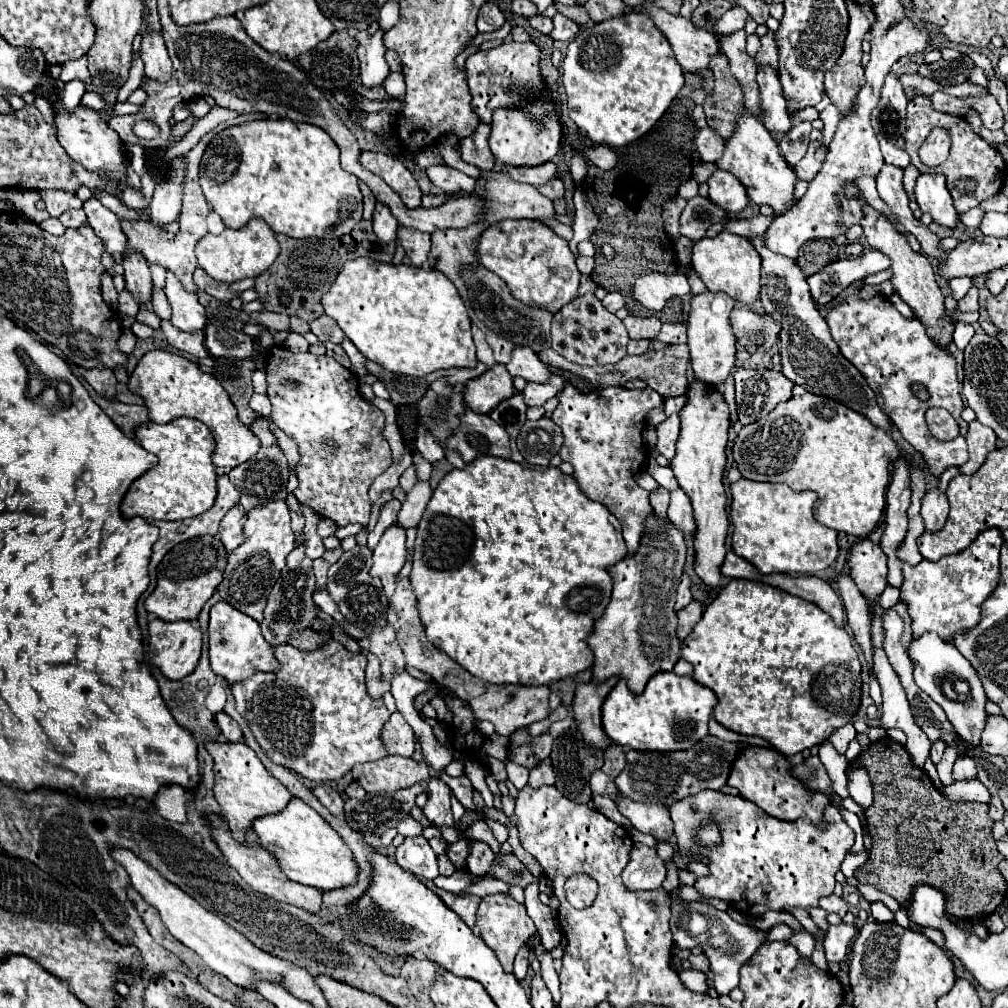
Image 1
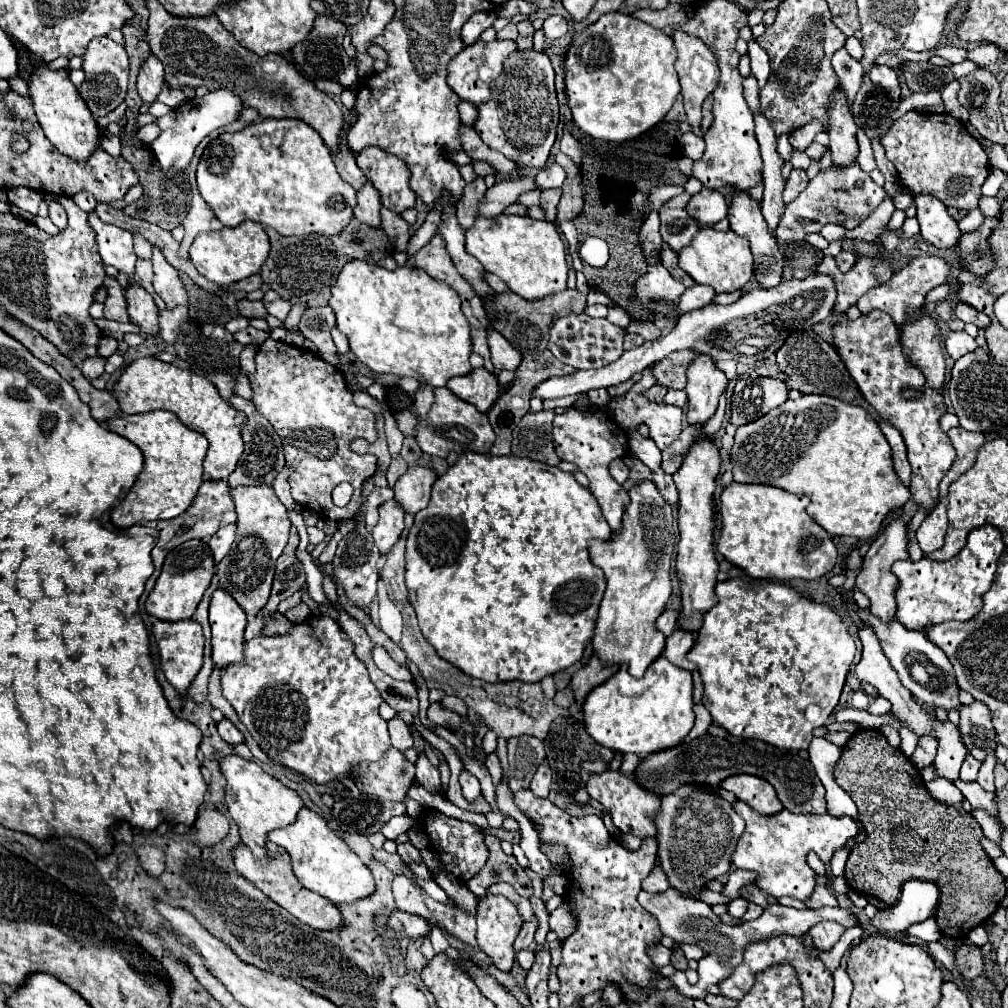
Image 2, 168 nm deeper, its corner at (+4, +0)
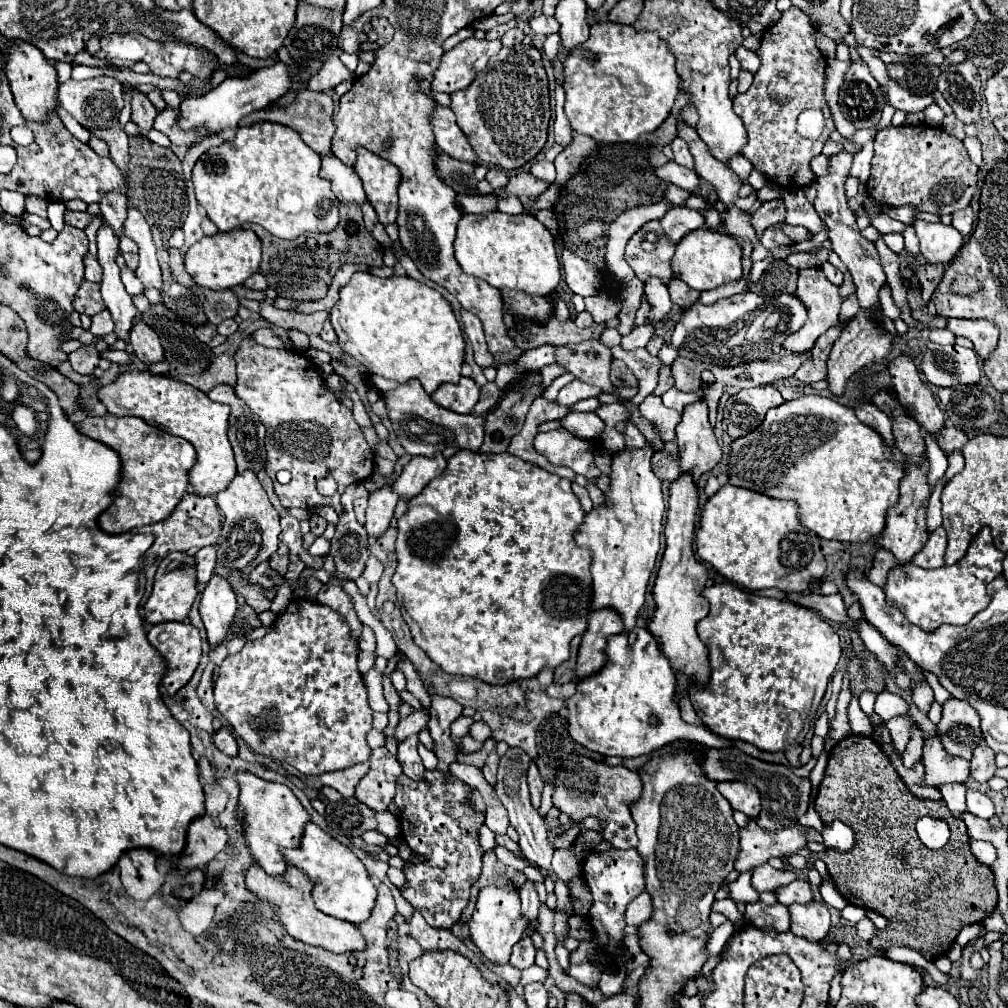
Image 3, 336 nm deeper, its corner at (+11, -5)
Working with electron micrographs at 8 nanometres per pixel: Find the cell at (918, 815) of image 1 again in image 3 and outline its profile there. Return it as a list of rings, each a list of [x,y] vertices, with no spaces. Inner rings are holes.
[[[848,735],[834,745],[834,749],[830,751],[826,775],[818,787],[816,811],[820,813],[820,819],[824,823],[832,819],[840,819],[840,821],[848,821],[848,825],[856,829],[858,845],[856,849],[852,849],[852,853],[836,853],[828,849],[822,855],[814,855],[814,859],[818,857],[824,859],[830,877],[834,879],[838,891],[848,903],[878,911],[890,921],[888,929],[870,941],[872,947],[882,949],[890,945],[906,945],[910,949],[920,951],[926,959],[936,959],[950,949],[950,945],[954,943],[956,935],[964,925],[984,921],[984,917],[988,917],[992,909],[996,909],[998,891],[994,885],[994,875],[990,867],[978,863],[976,857],[970,853],[964,821],[954,819],[942,799],[924,801],[912,795],[910,789],[900,779],[900,775],[896,773],[896,769],[892,767],[888,755],[872,737]],[[924,815],[944,819],[950,825],[952,837],[942,849],[928,849],[918,839],[914,823]]]

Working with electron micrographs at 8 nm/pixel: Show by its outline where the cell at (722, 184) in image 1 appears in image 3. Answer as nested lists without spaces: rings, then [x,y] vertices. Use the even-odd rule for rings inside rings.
[[[672,207],[662,219],[660,219],[664,231],[672,241],[680,241],[684,235],[688,235],[694,229],[704,227],[704,215],[700,211],[688,209],[688,207]]]

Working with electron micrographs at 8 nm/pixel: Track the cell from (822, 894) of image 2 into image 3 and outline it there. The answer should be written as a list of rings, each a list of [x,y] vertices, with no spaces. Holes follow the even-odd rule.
[[[802,879],[792,881],[792,883],[788,883],[786,887],[780,887],[780,889],[776,891],[776,895],[778,895],[778,901],[780,901],[782,905],[786,905],[786,907],[790,907],[790,905],[794,905],[794,903],[808,905],[808,903],[814,901],[810,883],[808,883],[808,881],[802,881]]]

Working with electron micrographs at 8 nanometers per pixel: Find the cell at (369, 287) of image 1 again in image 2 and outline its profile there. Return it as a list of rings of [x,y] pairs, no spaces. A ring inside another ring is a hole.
[[[351,260],[343,266],[335,286],[331,288],[329,306],[333,308],[337,316],[339,330],[347,334],[351,350],[373,372],[413,376],[419,382],[431,384],[431,386],[445,386],[449,378],[471,372],[469,322],[461,312],[459,294],[447,284],[433,280],[431,276],[427,276],[427,272],[419,268],[399,266],[393,272],[389,272],[385,268],[379,268],[361,260]]]

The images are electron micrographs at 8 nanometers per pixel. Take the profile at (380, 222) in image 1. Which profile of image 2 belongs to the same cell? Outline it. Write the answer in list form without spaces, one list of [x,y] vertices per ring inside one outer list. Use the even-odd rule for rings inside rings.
[[[365,182],[363,188],[357,190],[357,206],[353,208],[355,218],[359,218],[361,222],[377,228],[381,224],[381,220],[379,220],[379,208],[381,208],[379,192],[373,188],[371,182]]]

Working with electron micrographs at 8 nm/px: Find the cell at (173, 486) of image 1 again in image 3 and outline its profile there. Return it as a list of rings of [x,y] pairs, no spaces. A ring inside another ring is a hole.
[[[88,415],[78,429],[80,433],[110,445],[122,459],[122,481],[114,491],[114,505],[98,517],[98,525],[106,533],[126,533],[134,527],[158,523],[172,515],[188,487],[188,471],[196,463],[196,451],[188,441],[174,437],[138,417],[118,419],[112,415]]]

